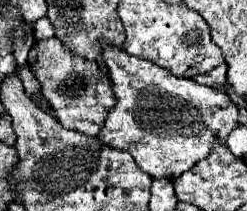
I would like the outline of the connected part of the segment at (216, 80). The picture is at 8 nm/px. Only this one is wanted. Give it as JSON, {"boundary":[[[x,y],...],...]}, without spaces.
{"boundary":[[[226,63],[212,69],[208,75],[198,75],[196,81],[202,85],[210,85],[210,87],[224,87],[226,85]]]}

